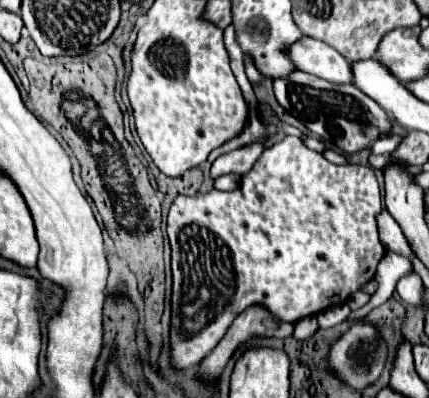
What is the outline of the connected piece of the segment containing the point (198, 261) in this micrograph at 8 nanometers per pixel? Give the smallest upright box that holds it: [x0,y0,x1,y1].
[168,136,386,372]

